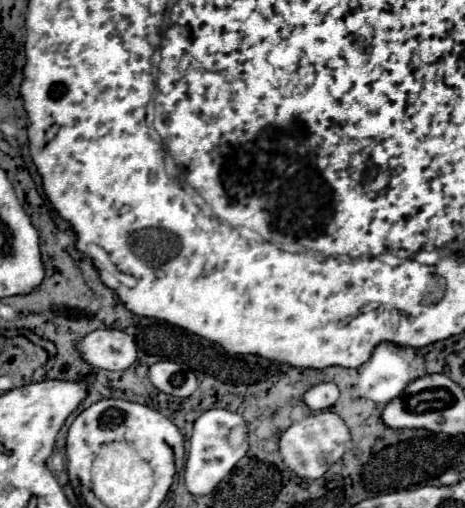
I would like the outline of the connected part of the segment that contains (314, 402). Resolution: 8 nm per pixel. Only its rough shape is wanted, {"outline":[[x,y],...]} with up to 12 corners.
{"outline":[[317,384],[305,394],[311,410],[327,408],[327,384]]}

